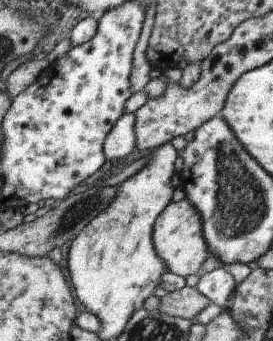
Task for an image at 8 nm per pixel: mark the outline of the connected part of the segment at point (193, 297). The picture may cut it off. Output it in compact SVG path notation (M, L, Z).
M189 286L169 292L159 299L158 310L161 313L189 321L195 320L198 313L209 304L209 300L199 294L195 287Z

